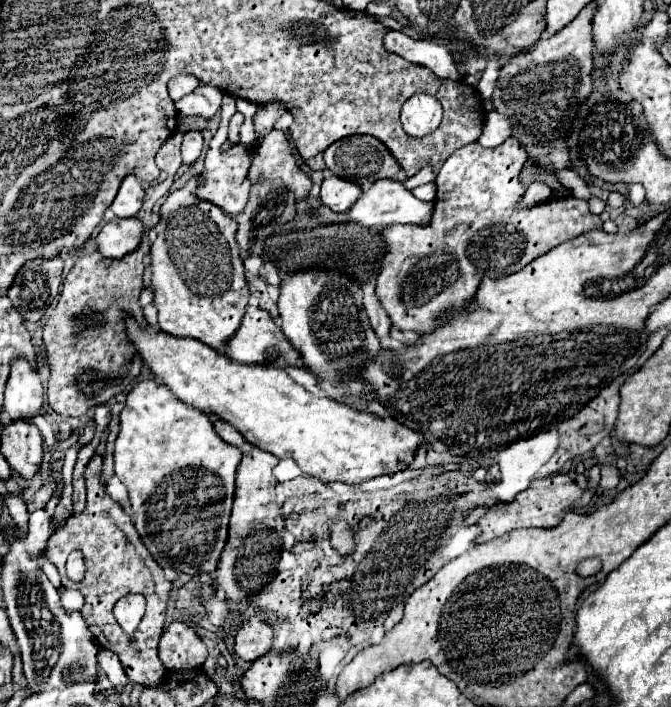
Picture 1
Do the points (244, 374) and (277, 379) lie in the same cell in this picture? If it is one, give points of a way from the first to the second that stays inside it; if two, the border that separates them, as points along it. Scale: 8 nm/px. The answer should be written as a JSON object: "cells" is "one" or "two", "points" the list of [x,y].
{"cells":"one","points":[[261,380]]}

